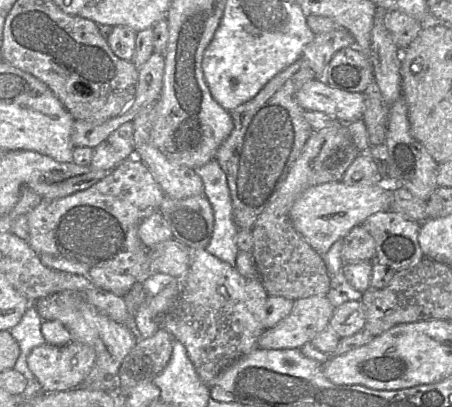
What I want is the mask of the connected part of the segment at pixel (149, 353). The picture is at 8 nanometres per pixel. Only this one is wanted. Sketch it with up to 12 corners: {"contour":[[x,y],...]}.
{"contour":[[161,327],[120,365],[118,390],[153,381],[174,337]]}

